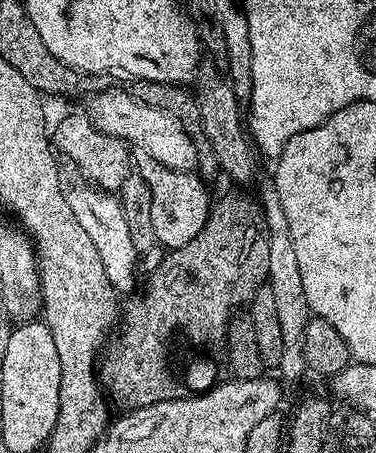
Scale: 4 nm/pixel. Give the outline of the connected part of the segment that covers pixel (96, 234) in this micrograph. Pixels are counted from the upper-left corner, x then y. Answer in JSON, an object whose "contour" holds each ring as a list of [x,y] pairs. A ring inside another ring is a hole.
{"contour":[[[79,182],[76,188],[68,187],[66,194],[77,222],[81,222],[81,227],[85,230],[85,234],[89,234],[93,246],[97,246],[101,266],[105,266],[105,278],[109,278],[116,293],[134,293],[135,272],[137,273],[141,254],[133,246],[133,238],[129,238],[129,225],[125,223],[125,210],[121,210],[118,195],[105,192],[102,188],[96,188],[86,182]]]}

